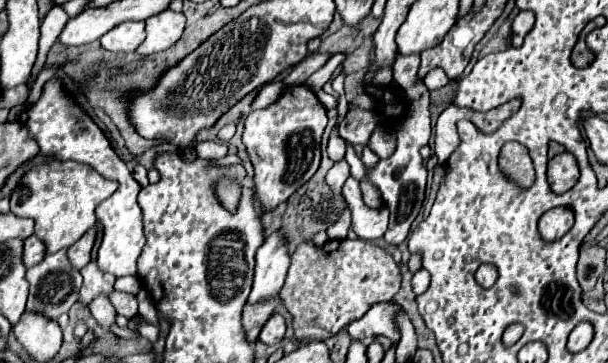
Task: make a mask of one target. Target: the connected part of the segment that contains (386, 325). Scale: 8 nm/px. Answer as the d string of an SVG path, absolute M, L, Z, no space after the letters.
M374 304L360 320L354 320L346 326L352 338L368 338L372 334L382 334L392 342L398 342L400 332L392 324L392 316L398 310L398 304Z

